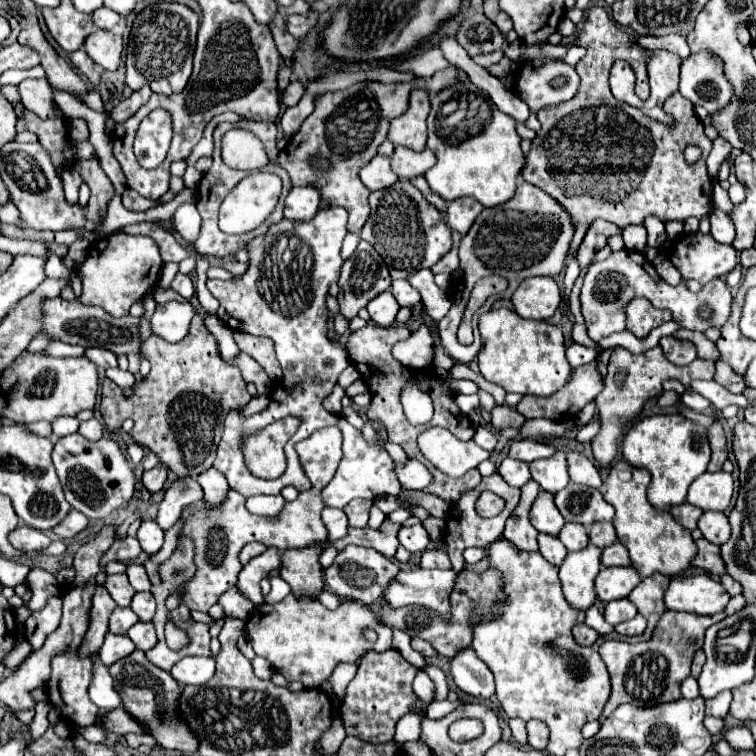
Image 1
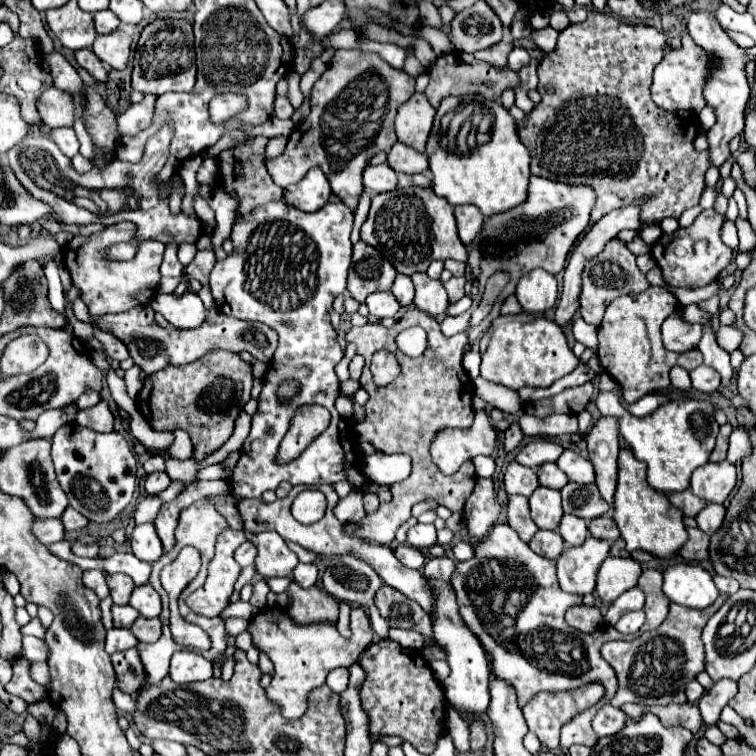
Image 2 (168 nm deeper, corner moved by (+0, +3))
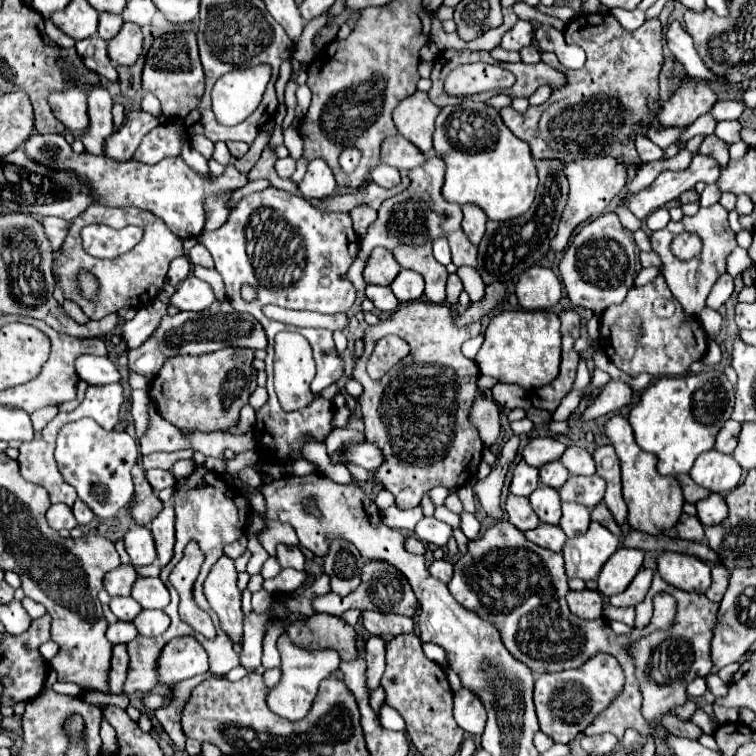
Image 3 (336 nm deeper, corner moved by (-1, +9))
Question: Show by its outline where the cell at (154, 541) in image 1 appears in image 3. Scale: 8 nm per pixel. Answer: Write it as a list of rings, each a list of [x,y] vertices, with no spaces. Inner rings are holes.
[[[134,526],[132,530],[128,530],[124,536],[124,544],[126,552],[130,554],[130,564],[134,566],[152,564],[158,558],[154,536],[146,526]]]

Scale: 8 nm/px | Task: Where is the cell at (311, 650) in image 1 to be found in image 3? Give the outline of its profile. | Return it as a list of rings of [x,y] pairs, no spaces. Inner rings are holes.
[[[282,634],[278,638],[276,646],[278,646],[280,658],[282,658],[282,664],[280,664],[282,676],[280,676],[280,682],[274,688],[270,688],[270,692],[266,694],[268,708],[286,720],[292,720],[292,722],[302,720],[310,712],[310,706],[316,698],[320,680],[328,678],[338,668],[340,654],[336,654],[336,650],[332,650],[332,648],[322,648],[322,650],[300,648],[288,638],[288,634]]]

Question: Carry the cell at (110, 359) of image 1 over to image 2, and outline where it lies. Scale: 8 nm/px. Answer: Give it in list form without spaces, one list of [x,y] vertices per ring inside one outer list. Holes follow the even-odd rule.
[[[95,330],[95,338],[99,338],[103,344],[105,344],[105,356],[111,358],[111,360],[125,360],[129,358],[129,350],[127,346],[117,338],[117,336],[111,336],[111,332],[103,332],[103,330]]]

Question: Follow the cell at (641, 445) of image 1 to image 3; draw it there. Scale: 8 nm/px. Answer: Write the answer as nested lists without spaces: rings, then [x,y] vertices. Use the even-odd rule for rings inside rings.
[[[704,368],[698,374],[688,374],[688,378],[660,378],[648,386],[640,402],[630,410],[628,422],[638,446],[658,458],[658,472],[678,476],[690,472],[698,454],[714,448],[714,438],[730,418],[732,406],[734,392],[724,370]]]

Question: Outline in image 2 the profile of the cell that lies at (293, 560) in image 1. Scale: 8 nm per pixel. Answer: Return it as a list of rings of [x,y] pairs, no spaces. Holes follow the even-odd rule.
[[[291,582],[287,594],[287,614],[291,614],[291,620],[295,620],[295,624],[337,624],[339,604],[331,596],[327,596],[327,592],[323,592],[319,586],[301,588],[299,584]]]

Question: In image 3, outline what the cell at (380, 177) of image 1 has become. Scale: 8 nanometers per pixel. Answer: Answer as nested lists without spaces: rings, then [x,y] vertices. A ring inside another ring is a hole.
[[[380,162],[380,166],[376,166],[376,168],[372,170],[372,180],[374,180],[376,184],[380,184],[382,188],[392,188],[392,186],[396,186],[396,184],[400,182],[400,174],[398,174],[396,168]]]

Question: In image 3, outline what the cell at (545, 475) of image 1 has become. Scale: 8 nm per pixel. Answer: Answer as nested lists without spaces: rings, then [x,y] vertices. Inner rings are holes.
[[[560,460],[556,462],[548,462],[548,466],[540,466],[540,482],[550,486],[550,488],[556,488],[560,490],[562,484],[568,480],[568,470],[562,466]]]

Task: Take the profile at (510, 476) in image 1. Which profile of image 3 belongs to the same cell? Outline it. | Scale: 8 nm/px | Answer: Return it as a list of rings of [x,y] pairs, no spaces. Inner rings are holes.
[[[520,460],[512,472],[510,492],[516,496],[530,496],[538,488],[538,470]]]

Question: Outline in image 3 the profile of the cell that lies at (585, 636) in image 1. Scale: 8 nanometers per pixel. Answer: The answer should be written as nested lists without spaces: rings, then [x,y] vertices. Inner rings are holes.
[[[570,590],[566,594],[566,600],[568,600],[568,606],[570,606],[570,612],[576,614],[578,618],[582,620],[596,620],[596,618],[602,618],[602,596],[596,592],[596,590],[582,590],[582,592],[574,592]]]

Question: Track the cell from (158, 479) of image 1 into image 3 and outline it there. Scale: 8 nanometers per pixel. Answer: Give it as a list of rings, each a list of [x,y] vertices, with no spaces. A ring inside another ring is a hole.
[[[148,470],[146,472],[146,480],[150,482],[150,486],[152,486],[154,492],[160,492],[160,490],[176,484],[176,480],[174,480],[174,476],[172,476],[170,470]]]

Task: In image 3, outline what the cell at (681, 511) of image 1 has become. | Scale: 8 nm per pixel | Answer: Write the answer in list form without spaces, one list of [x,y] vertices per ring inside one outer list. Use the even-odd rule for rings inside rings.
[[[680,474],[680,476],[676,476],[676,480],[678,480],[678,482],[680,482],[680,486],[682,486],[684,500],[686,500],[686,502],[690,502],[690,504],[696,504],[698,500],[702,500],[702,498],[710,496],[710,490],[704,490],[704,488],[696,486],[688,474]]]

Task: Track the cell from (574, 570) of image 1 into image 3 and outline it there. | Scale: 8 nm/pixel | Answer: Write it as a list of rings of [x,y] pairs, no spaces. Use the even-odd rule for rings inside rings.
[[[592,522],[588,532],[580,538],[566,540],[564,544],[564,560],[566,560],[566,576],[568,578],[582,578],[584,582],[594,580],[600,574],[606,558],[618,550],[618,538]]]

